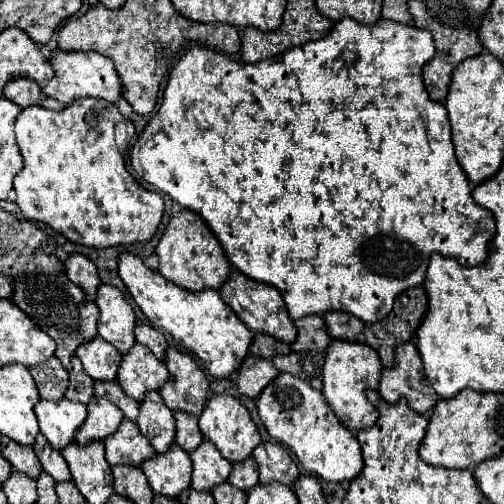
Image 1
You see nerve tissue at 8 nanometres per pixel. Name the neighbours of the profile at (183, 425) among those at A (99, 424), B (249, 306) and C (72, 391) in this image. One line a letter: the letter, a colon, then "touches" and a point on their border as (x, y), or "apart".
A: apart
B: apart
C: apart

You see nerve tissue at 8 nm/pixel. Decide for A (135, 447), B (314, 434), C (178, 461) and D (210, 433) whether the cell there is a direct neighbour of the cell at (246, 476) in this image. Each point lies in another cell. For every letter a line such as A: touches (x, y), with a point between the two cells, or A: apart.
A: apart
B: apart
C: apart
D: touches (242, 460)

